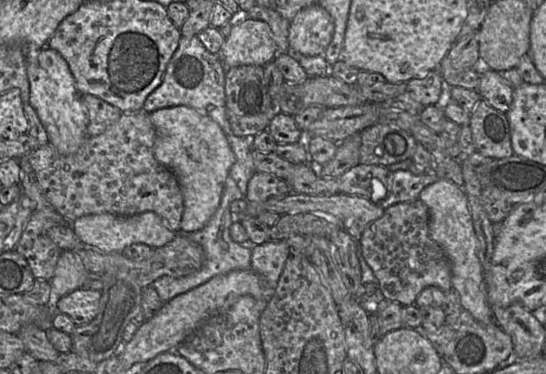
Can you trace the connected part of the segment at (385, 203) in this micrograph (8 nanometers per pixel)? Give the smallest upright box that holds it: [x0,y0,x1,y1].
[379,170,438,210]

